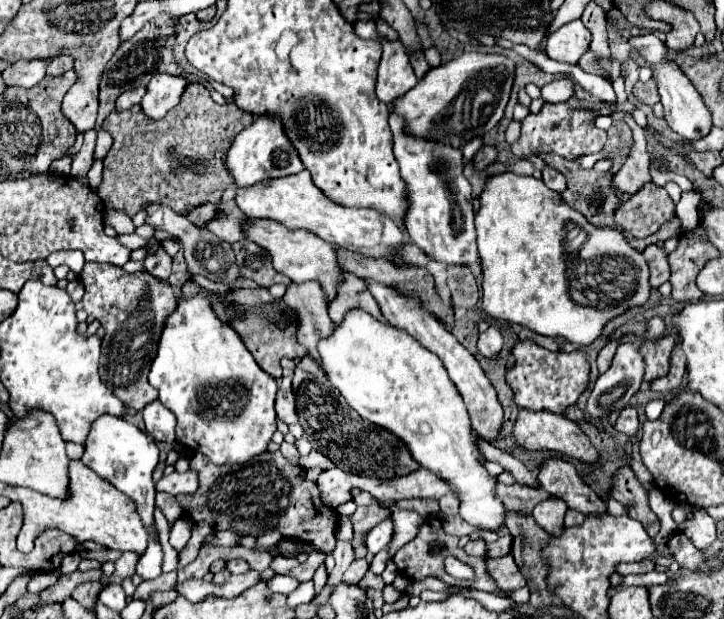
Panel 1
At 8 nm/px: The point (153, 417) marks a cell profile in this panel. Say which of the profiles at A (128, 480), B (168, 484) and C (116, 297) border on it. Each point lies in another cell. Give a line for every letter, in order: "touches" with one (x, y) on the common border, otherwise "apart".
A: touches (152, 437)
B: apart
C: touches (149, 402)

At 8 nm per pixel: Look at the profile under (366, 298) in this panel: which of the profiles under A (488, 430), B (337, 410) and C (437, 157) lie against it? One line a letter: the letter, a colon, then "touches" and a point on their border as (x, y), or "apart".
A: touches (377, 303)
B: apart
C: apart

